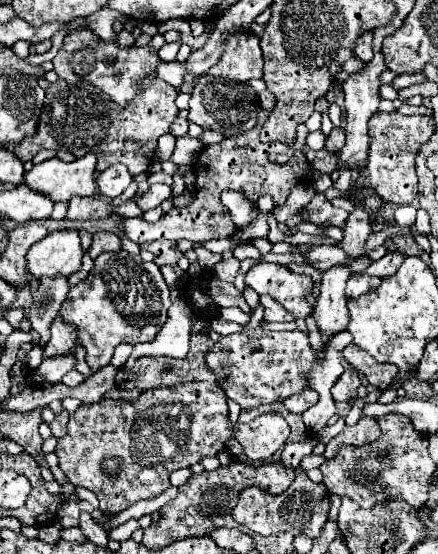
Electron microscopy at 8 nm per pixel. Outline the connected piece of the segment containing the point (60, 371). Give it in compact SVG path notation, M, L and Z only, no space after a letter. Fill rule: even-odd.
M62 355L62 357L44 357L44 361L38 367L38 373L44 381L50 383L60 383L60 379L76 367L76 357L74 355Z

